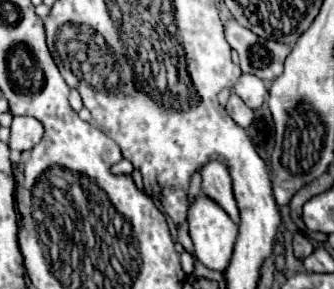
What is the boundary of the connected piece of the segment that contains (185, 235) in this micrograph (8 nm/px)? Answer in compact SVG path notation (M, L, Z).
M185 225L177 226L177 240L186 251L194 256L194 247L188 229Z

